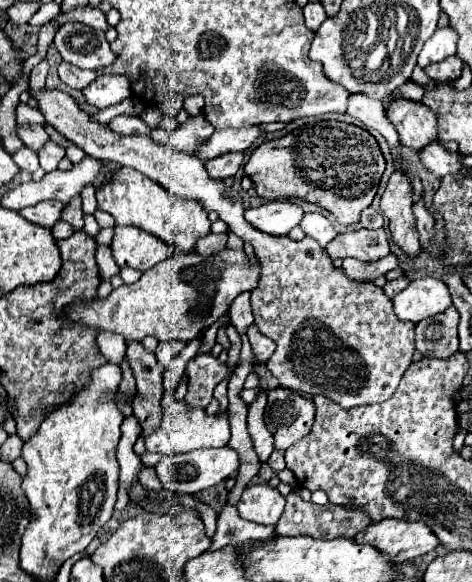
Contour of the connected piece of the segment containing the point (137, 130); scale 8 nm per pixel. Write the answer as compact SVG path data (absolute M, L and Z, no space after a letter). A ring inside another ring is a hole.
M116 116L110 124L108 124L114 132L118 134L150 134L152 128L138 116Z

